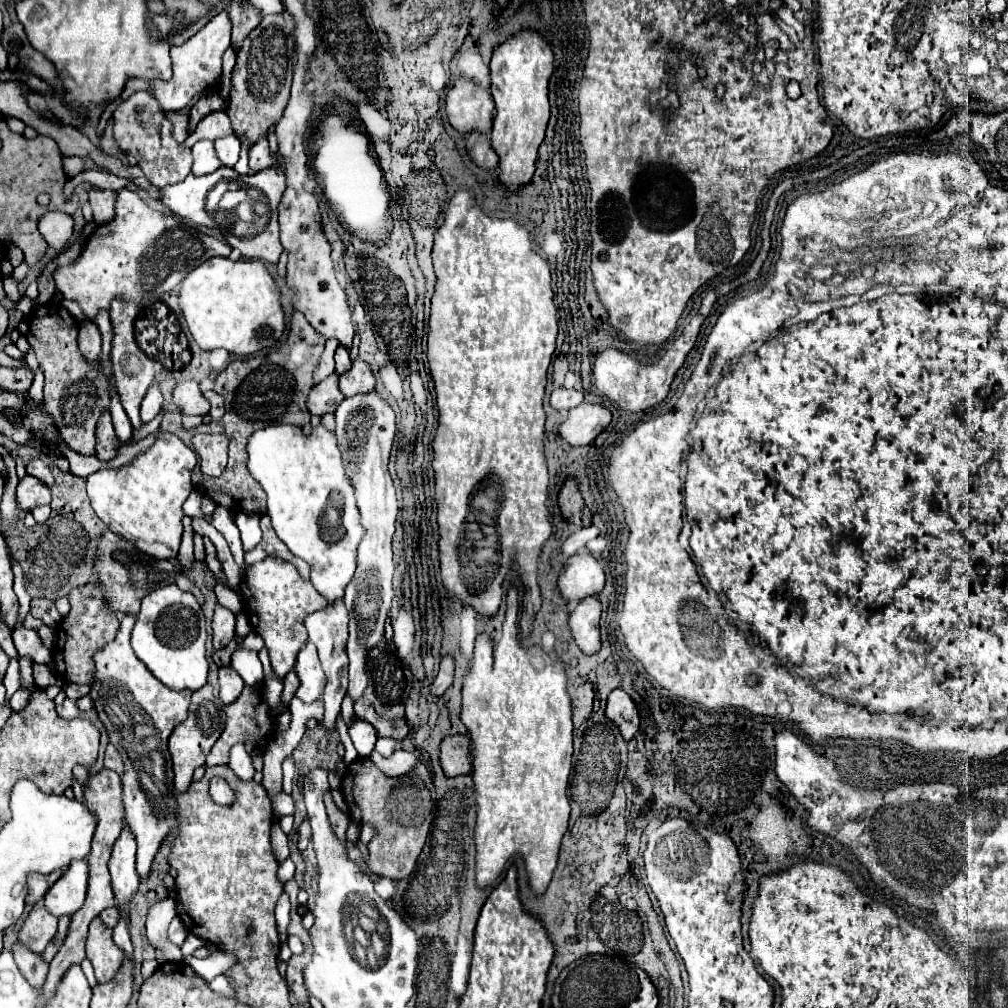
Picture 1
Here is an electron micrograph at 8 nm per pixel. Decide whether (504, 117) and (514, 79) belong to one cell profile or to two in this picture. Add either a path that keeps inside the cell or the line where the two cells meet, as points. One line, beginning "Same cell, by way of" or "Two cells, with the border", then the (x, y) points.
Same cell, by way of (505, 113)

